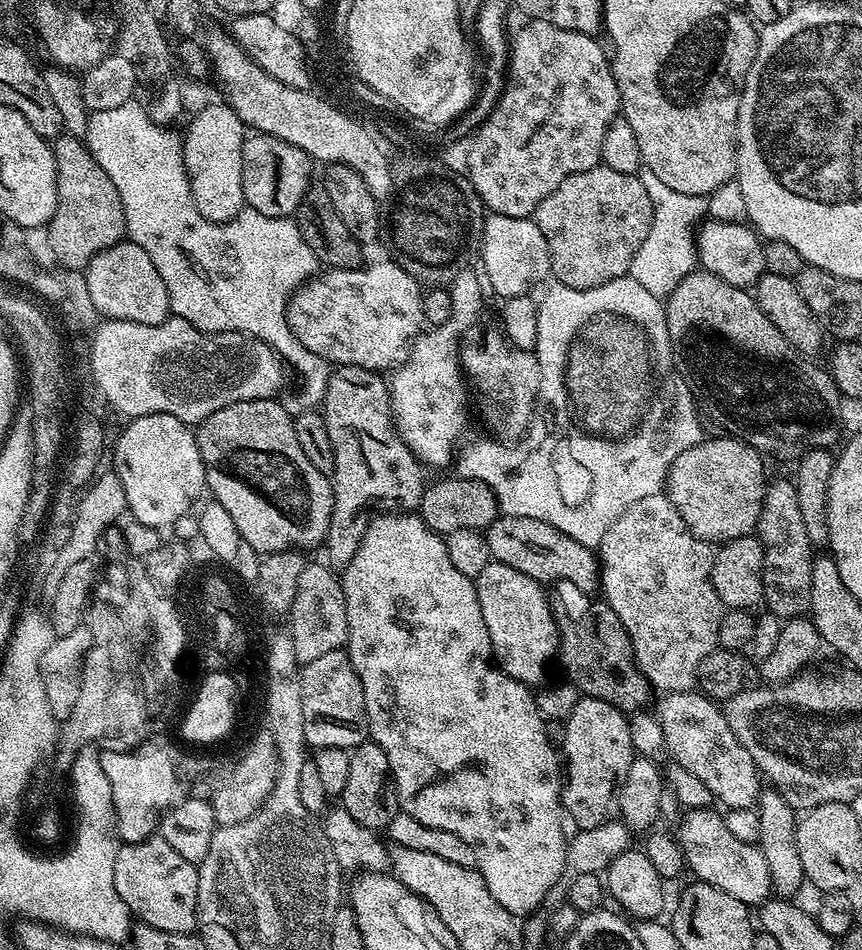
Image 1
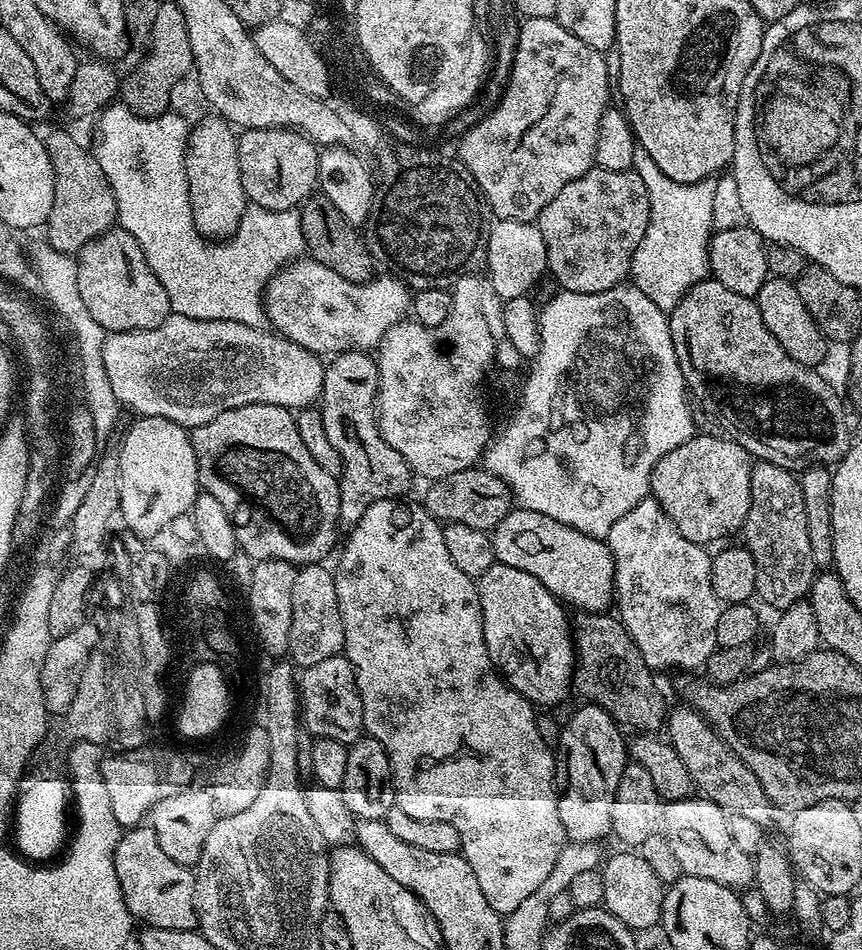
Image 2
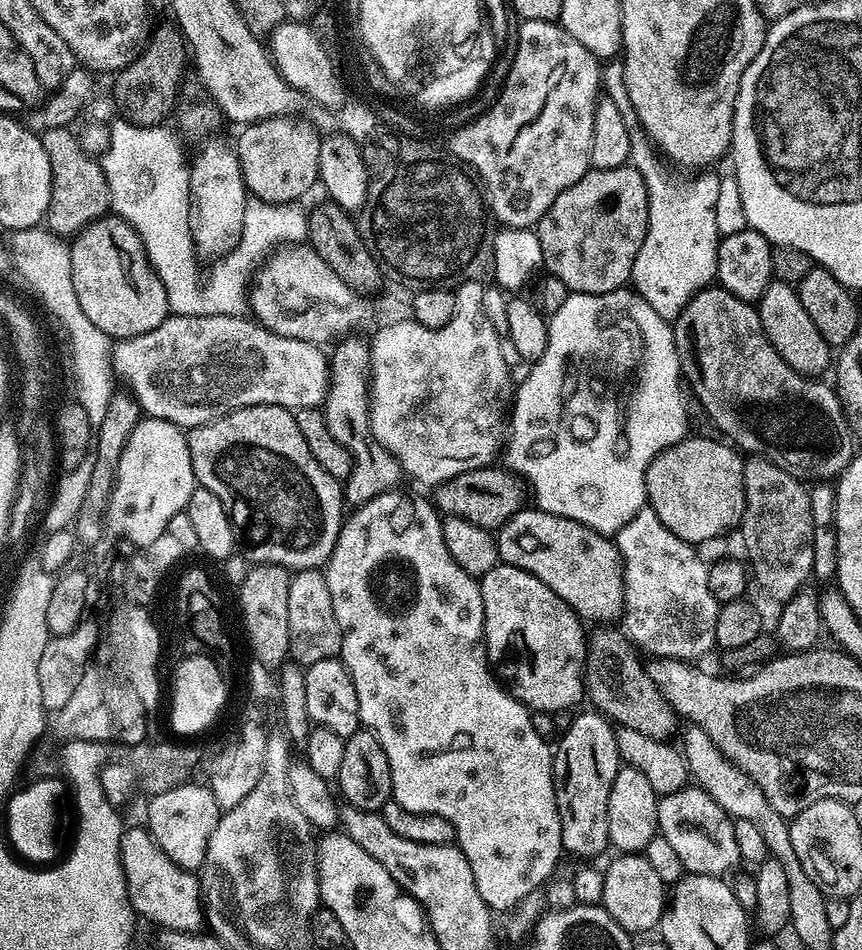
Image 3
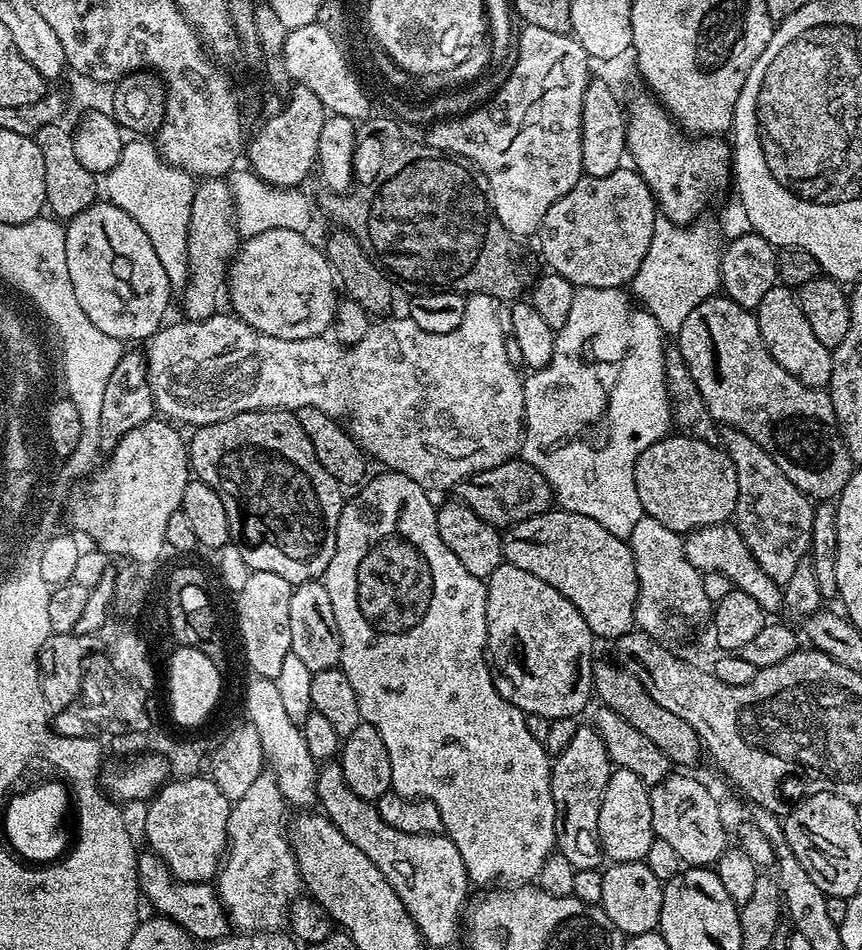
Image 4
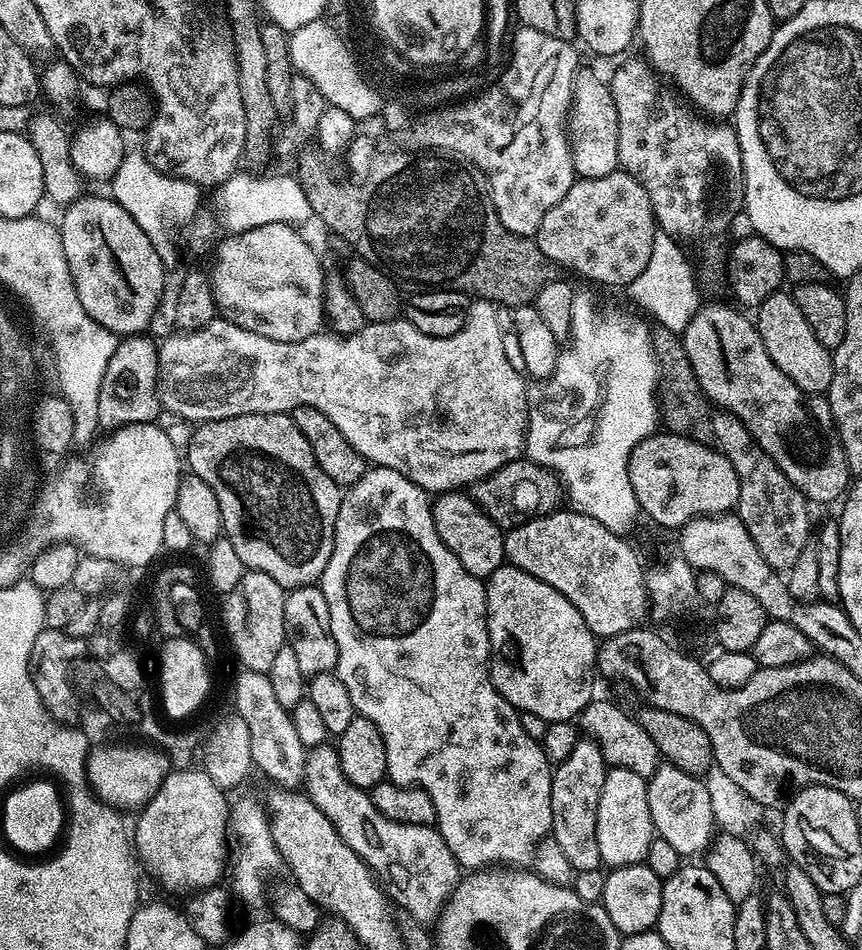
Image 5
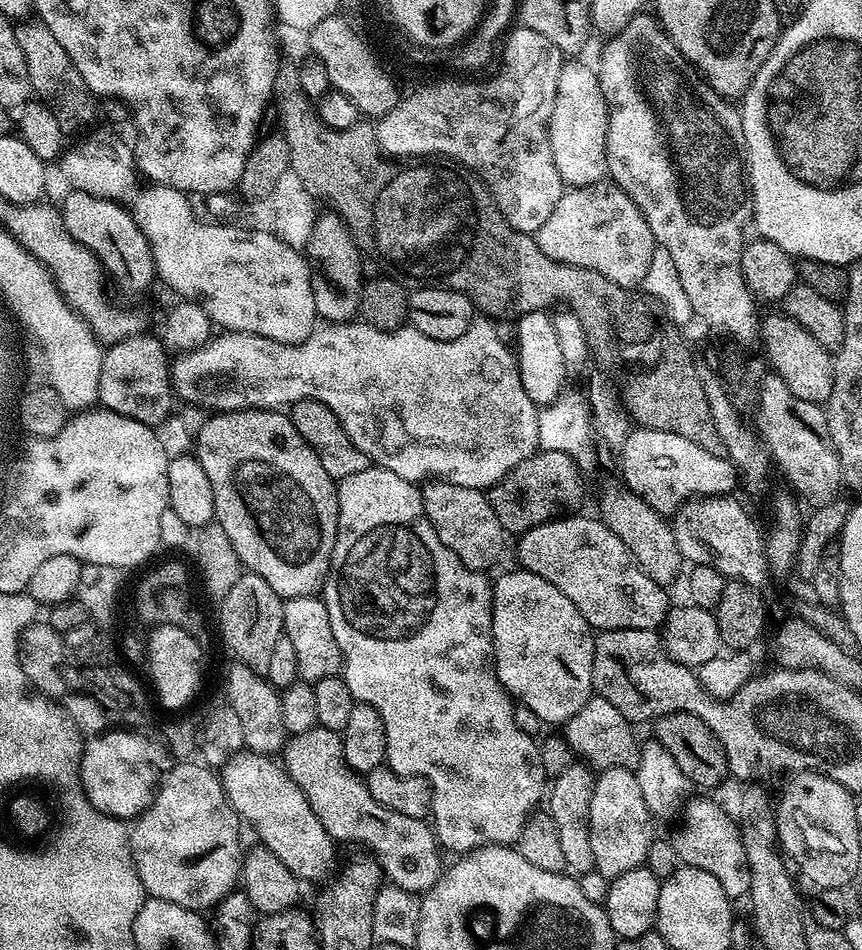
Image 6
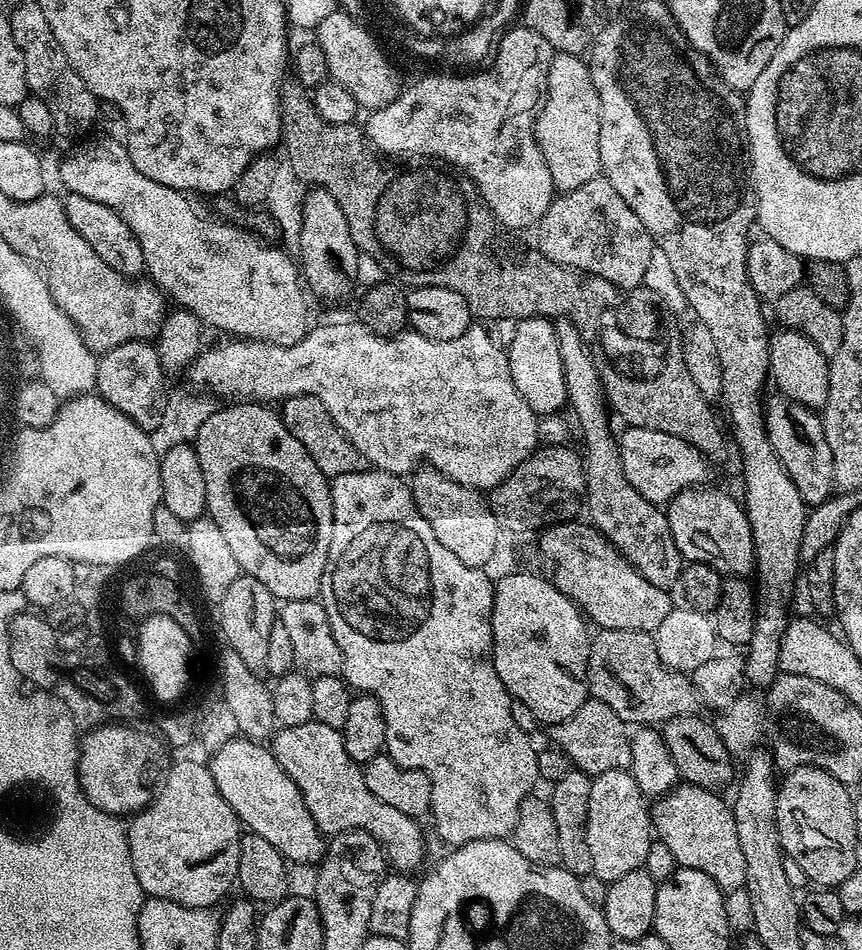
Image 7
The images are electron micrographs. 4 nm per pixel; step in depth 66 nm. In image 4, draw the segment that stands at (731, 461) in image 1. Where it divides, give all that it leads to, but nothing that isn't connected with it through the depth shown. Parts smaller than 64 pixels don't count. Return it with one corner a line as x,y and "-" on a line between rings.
669,434
646,446
646,450
642,450
636,459
634,486
638,490
638,502
642,502
644,507
644,515
652,516
662,522
662,526
681,534
687,534
693,528
729,523
736,515
738,474
734,474
734,462
730,462
723,447
695,440
693,436

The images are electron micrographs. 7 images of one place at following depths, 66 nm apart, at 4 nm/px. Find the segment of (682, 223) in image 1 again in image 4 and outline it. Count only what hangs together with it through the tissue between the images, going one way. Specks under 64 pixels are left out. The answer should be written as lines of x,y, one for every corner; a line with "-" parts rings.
663,216
659,217
655,222
654,238
651,239
650,248
646,256
643,258
642,266
639,267
638,274
632,280
630,285
631,291
635,299
651,313
652,317
659,322
659,326
666,334
678,334
682,328
682,323
686,322
687,315
690,314
694,308
701,303
704,299
715,295
721,289
720,283
720,254
722,251
722,242
715,228
715,225
706,223
706,220
693,221
689,225
678,225
670,220
665,219

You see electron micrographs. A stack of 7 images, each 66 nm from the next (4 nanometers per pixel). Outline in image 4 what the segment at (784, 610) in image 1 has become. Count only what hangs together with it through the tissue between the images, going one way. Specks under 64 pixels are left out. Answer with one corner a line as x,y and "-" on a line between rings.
728,426
722,432
722,447
728,453
730,462
734,462
734,474
738,474
734,527
742,534
752,557
762,566
762,570
766,570
766,574
782,586
809,555
813,501
805,492
798,490
786,474
782,474
778,462
774,462
774,458
770,458
770,454
754,442
754,438

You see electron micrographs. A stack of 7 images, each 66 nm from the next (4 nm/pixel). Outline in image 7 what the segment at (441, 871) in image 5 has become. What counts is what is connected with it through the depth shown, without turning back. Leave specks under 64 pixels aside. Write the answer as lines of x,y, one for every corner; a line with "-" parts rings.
310,719
304,724
281,727
271,737
270,747
276,755
278,766
290,774
294,786
306,802
306,810
314,818
321,833
329,837
340,832
365,832
374,837
383,848
385,857
397,873
412,872
424,860
424,832
411,816
386,806
374,794
364,781
361,765
346,754
346,742
341,729
326,726
322,722

